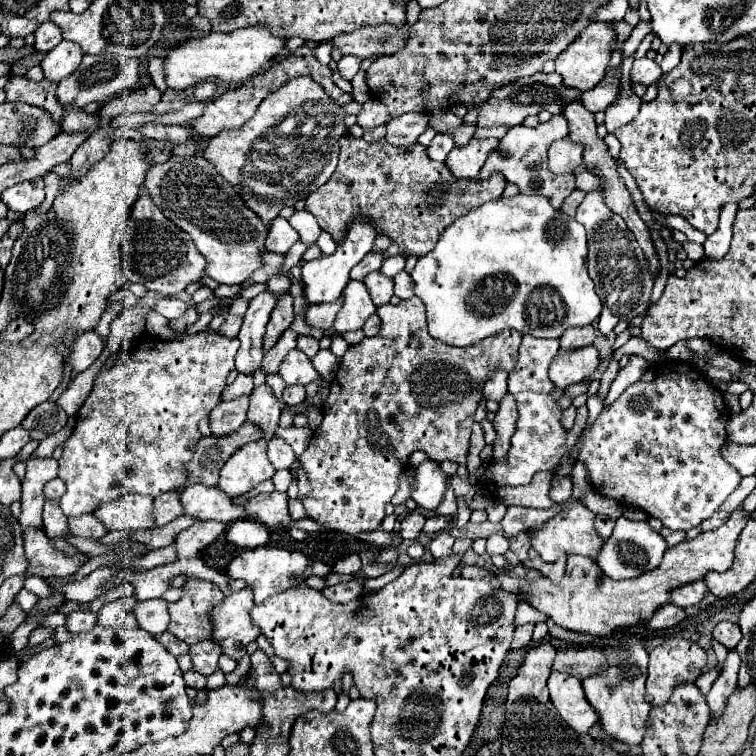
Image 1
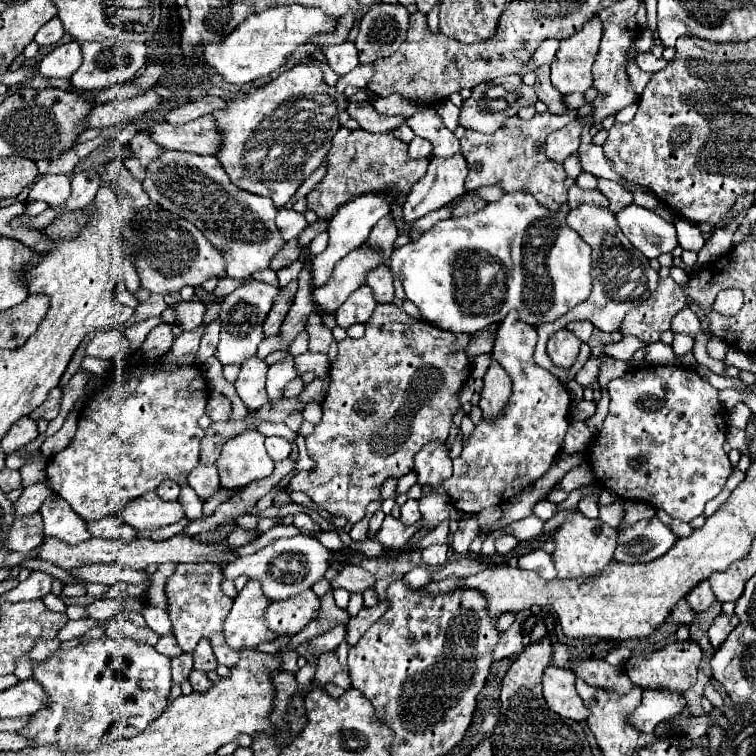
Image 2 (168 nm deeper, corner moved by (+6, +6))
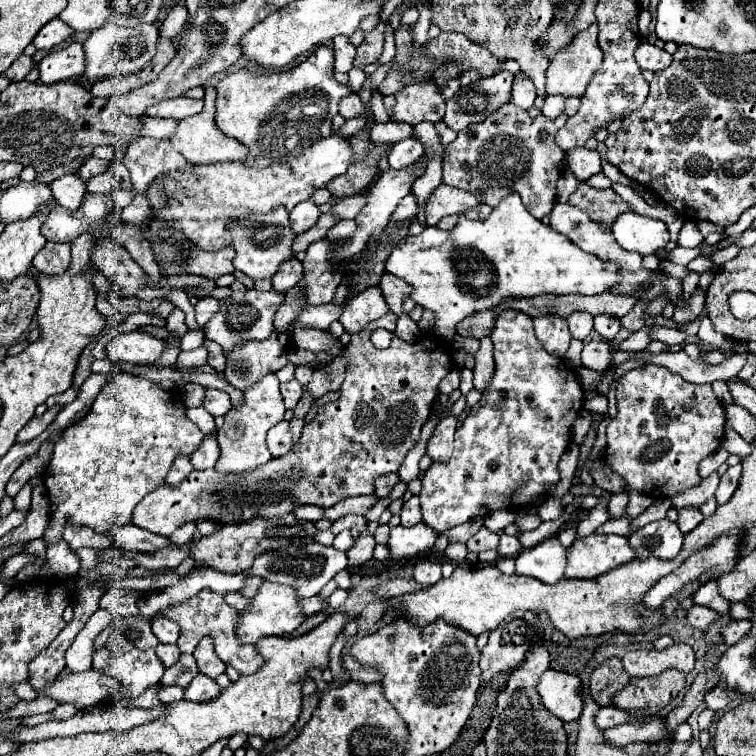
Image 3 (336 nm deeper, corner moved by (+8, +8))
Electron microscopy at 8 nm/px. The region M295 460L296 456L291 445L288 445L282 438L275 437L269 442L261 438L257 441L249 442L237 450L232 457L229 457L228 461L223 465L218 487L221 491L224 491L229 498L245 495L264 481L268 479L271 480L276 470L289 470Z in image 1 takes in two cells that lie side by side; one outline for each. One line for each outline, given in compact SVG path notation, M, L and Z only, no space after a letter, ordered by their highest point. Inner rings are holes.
M275 437L268 442L267 456L269 458L269 462L273 464L273 468L276 470L289 470L296 460L296 456L291 445L288 445L284 439L279 437Z
M264 438L243 445L221 468L218 487L229 498L249 493L273 478L276 469L269 462Z

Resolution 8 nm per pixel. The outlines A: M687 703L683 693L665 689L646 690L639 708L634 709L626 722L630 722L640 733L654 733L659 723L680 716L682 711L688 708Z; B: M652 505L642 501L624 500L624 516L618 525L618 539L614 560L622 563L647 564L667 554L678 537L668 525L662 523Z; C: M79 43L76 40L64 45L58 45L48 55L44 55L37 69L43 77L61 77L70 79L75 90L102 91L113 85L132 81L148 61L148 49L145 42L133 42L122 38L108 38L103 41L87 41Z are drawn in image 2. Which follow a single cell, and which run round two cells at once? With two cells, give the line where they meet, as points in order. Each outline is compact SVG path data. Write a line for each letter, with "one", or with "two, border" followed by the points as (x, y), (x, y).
A: one
B: two, border (656, 516), (642, 518), (630, 526), (624, 526), (618, 530)
C: two, border (81, 47), (82, 62), (70, 78)

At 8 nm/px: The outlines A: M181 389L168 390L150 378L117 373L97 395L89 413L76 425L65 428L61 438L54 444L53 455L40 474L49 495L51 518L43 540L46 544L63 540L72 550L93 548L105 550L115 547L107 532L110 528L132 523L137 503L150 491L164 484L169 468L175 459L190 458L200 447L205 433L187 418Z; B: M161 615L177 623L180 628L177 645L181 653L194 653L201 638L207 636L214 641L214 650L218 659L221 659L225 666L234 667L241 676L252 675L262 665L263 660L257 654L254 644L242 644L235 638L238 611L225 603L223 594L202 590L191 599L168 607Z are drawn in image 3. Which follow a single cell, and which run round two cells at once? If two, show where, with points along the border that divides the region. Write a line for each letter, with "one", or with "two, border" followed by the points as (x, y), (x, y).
A: two, border (106, 533), (99, 533), (85, 524), (67, 522), (62, 528), (62, 539)
B: one

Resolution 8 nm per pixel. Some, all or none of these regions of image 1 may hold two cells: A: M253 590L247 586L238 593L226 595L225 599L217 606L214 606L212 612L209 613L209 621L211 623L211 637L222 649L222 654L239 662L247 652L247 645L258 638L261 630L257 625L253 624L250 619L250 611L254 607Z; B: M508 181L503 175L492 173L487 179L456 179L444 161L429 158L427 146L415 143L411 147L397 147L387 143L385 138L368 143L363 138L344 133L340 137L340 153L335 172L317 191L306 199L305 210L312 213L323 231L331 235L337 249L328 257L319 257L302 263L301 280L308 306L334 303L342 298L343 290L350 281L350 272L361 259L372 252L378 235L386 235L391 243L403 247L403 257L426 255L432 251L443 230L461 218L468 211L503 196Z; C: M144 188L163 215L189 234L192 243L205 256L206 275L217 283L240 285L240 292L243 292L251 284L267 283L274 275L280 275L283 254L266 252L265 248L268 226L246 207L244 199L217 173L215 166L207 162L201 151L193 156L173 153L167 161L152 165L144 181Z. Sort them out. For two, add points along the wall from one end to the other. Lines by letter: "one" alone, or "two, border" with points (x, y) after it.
A: one
B: two, border (378, 234), (370, 222), (364, 218), (359, 218), (348, 227), (346, 235), (337, 243)
C: two, border (265, 252), (260, 256), (261, 265), (239, 284)

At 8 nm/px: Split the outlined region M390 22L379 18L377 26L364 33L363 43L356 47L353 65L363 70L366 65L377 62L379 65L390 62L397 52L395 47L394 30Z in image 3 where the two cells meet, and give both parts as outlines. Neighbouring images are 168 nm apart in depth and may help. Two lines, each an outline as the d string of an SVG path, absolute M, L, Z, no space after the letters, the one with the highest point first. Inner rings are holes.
M379 18L377 26L372 31L364 33L363 43L356 47L353 62L355 68L363 70L366 65L375 63L382 55L387 25L388 21L383 21L383 19Z
M388 22L387 29L385 30L385 43L383 43L384 51L383 53L381 53L382 55L380 55L379 59L376 61L379 65L383 65L390 62L390 60L393 60L395 58L395 53L397 52L394 40L394 30L389 24L390 22Z

